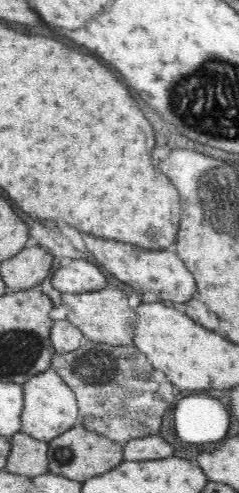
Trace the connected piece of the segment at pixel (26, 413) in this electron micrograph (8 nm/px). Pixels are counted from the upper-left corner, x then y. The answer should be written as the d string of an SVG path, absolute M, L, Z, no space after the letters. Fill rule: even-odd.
M53 368L31 376L22 388L21 431L37 440L48 443L54 437L76 426L77 401L71 387Z

